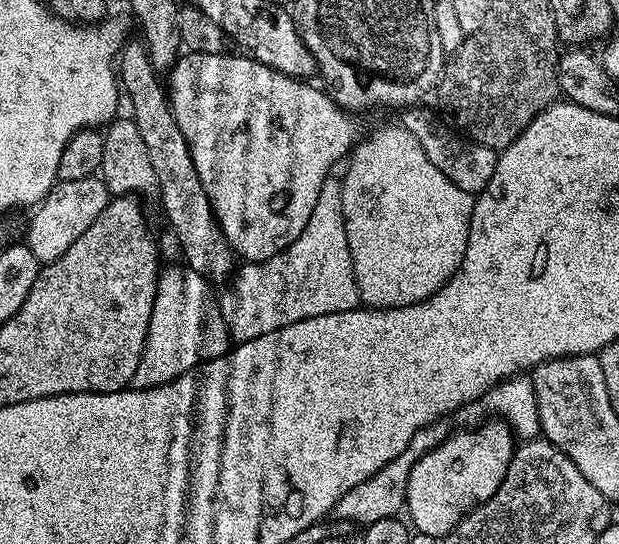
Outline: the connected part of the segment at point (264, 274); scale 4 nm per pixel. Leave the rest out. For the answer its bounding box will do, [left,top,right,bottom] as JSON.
[218,176,359,342]

